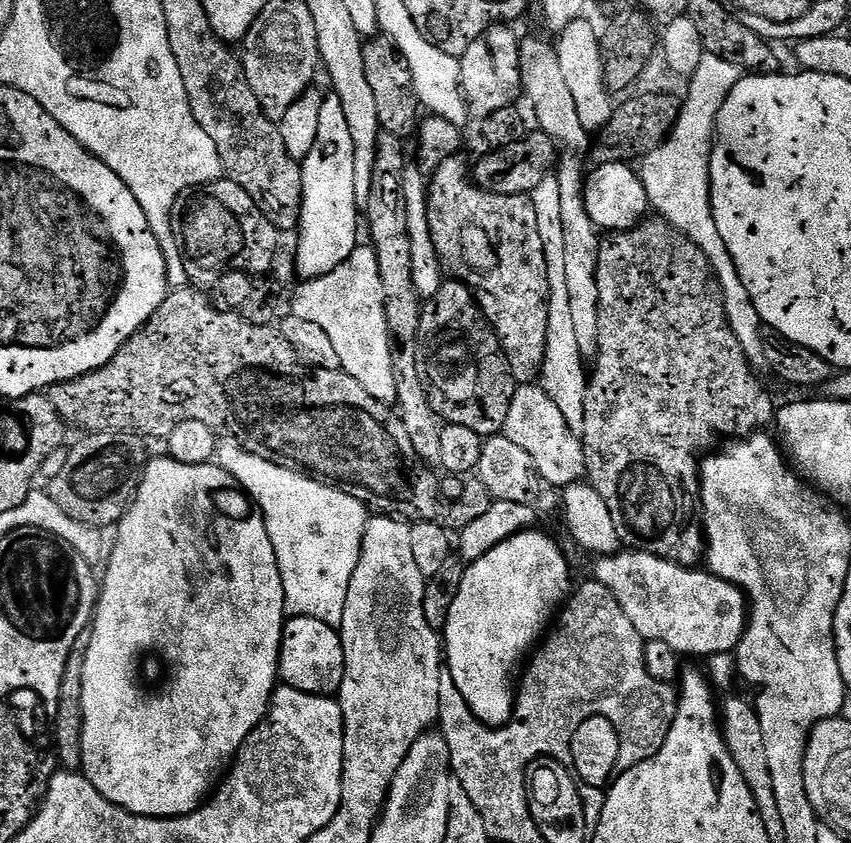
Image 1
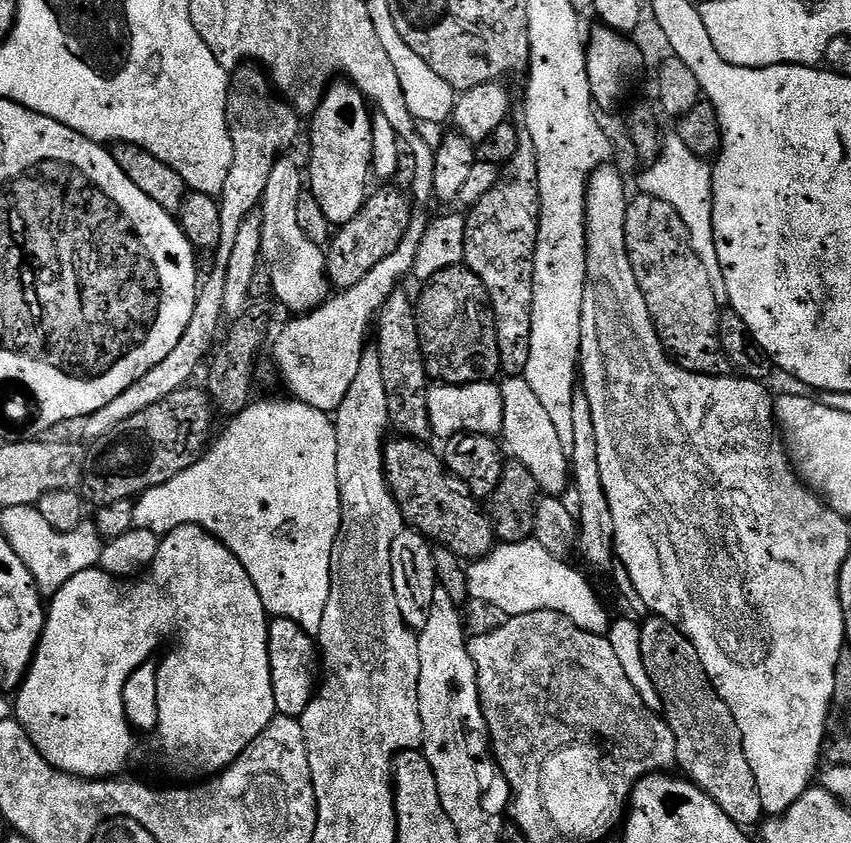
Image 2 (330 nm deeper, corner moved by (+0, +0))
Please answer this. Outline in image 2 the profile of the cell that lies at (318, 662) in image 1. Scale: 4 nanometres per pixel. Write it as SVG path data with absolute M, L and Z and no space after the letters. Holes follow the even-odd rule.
M279 618L268 626L268 653L270 654L270 678L274 686L274 706L281 716L300 717L310 706L318 691L318 644L313 633L302 630L298 622Z

